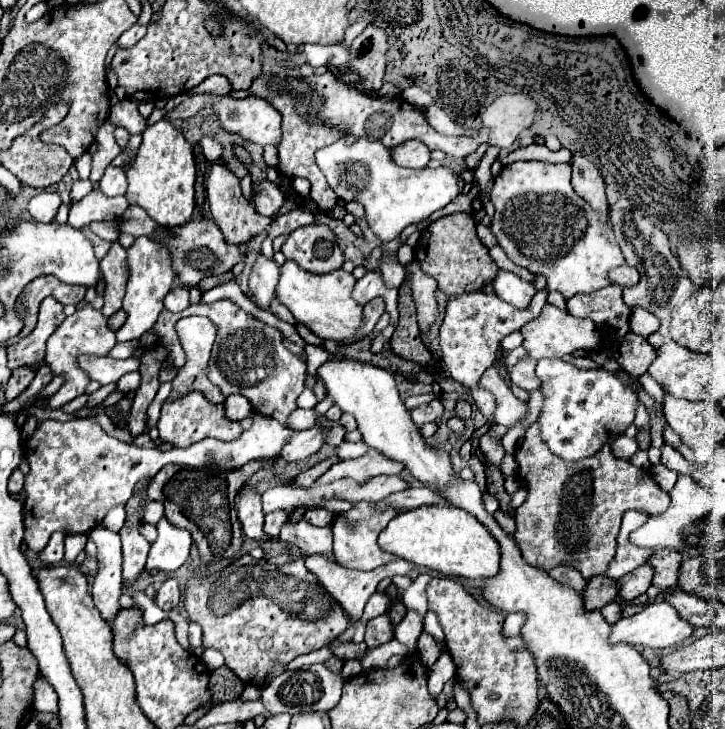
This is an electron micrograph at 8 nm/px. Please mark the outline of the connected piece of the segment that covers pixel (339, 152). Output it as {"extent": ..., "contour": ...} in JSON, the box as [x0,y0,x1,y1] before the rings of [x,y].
{"extent":[316,136,460,242],"contour":[[[346,136],[322,150],[316,152],[316,162],[326,176],[328,186],[338,194],[338,198],[350,202],[358,200],[364,204],[366,210],[366,222],[372,228],[372,232],[382,240],[390,242],[394,240],[406,226],[416,224],[420,220],[426,220],[430,214],[436,210],[442,210],[446,204],[450,204],[458,194],[460,194],[460,174],[454,172],[448,166],[438,166],[438,168],[424,168],[424,170],[410,170],[410,168],[400,168],[394,160],[390,150],[380,144],[380,140],[368,140],[368,138],[354,138]]]}

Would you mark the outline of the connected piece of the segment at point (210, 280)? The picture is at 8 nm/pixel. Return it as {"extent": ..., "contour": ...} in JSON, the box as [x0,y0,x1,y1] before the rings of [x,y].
{"extent":[198,271,234,292],"contour":[[[231,271],[221,274],[221,275],[218,275],[218,276],[208,276],[206,278],[203,278],[200,281],[198,286],[202,292],[205,292],[219,284],[229,282],[233,278],[234,278],[234,275]]]}

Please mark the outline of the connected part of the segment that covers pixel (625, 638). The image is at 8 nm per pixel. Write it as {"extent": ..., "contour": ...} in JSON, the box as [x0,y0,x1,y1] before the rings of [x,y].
{"extent":[610,602,694,650],"contour":[[[652,602],[650,606],[646,606],[640,614],[634,614],[630,618],[622,618],[614,624],[612,634],[610,634],[610,642],[626,642],[626,644],[640,644],[640,646],[650,646],[654,650],[664,650],[664,648],[672,648],[682,644],[686,638],[690,638],[694,632],[694,626],[688,624],[668,602]]]}

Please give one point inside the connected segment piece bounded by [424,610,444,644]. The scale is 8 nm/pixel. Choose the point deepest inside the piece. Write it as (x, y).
(431, 625)

